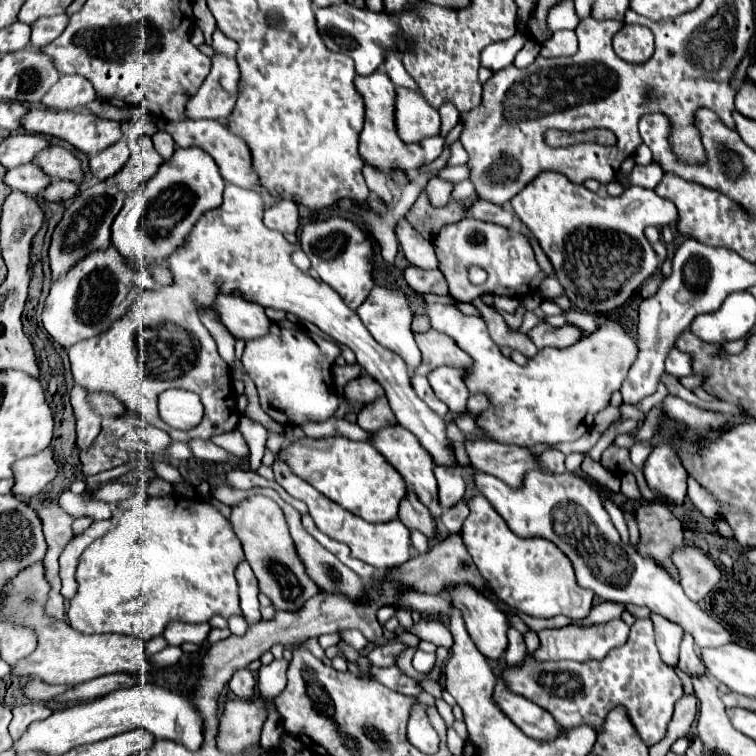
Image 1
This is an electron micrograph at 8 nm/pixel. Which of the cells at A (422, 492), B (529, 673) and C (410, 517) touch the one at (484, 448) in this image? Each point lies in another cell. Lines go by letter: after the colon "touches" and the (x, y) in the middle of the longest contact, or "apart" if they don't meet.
A: apart
B: apart
C: apart

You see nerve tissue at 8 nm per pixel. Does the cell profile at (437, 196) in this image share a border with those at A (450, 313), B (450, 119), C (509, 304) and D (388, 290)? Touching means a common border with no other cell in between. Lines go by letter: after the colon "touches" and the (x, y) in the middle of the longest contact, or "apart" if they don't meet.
A: apart
B: apart
C: apart
D: apart

